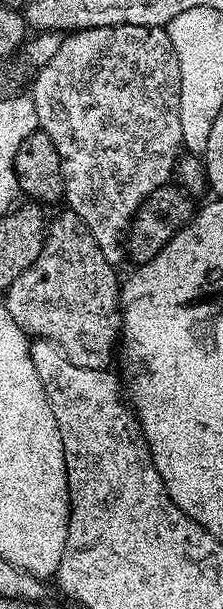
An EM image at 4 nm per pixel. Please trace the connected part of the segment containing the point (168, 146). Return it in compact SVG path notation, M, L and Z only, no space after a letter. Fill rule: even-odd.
M118 25L117 27L93 27L92 29L72 31L60 40L57 55L53 55L53 59L49 59L49 63L45 63L34 74L29 85L29 96L39 120L38 128L45 135L49 135L57 155L61 159L63 201L66 208L70 212L76 213L81 219L81 223L85 223L85 227L89 227L93 239L97 239L97 247L101 247L101 255L105 255L105 259L109 259L111 265L122 266L122 261L125 261L125 238L127 229L131 225L131 218L141 207L141 203L145 203L145 199L149 199L149 195L153 195L153 191L157 191L157 187L166 185L172 180L183 149L181 67L177 67L177 51L173 51L173 43L169 39L166 28Z

